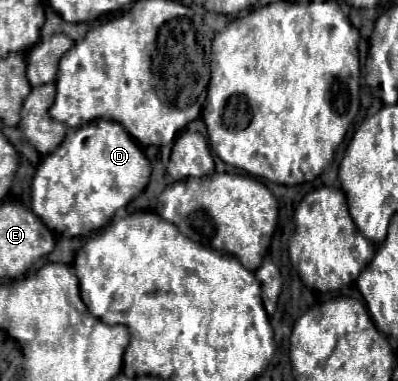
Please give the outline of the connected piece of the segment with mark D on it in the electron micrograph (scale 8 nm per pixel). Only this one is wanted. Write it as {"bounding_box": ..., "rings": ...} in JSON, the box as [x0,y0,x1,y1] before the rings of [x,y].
{"bounding_box":[31,122,151,236],"rings":[[[89,122],[77,130],[69,130],[63,144],[55,152],[42,158],[31,182],[31,208],[57,234],[79,236],[85,232],[93,232],[103,228],[119,208],[127,206],[143,192],[149,182],[149,174],[151,164],[145,158],[143,146],[135,142],[135,138],[119,122]]]}

